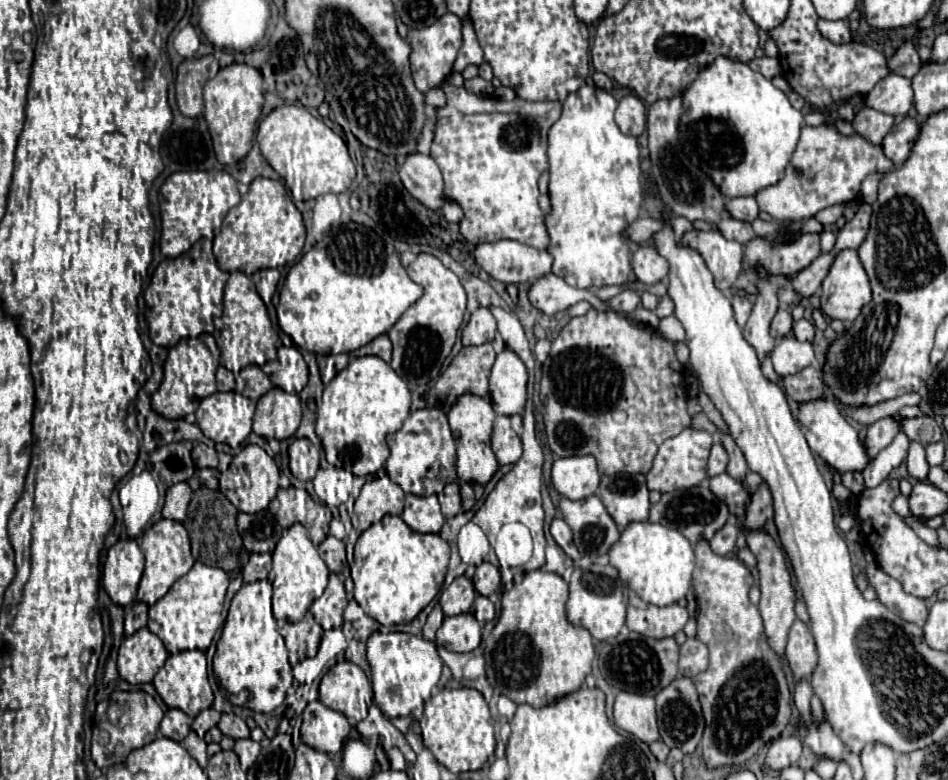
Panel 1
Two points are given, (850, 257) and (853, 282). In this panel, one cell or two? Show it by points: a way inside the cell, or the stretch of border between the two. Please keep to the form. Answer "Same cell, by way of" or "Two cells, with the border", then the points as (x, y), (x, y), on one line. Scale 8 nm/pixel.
Same cell, by way of (853, 268)

